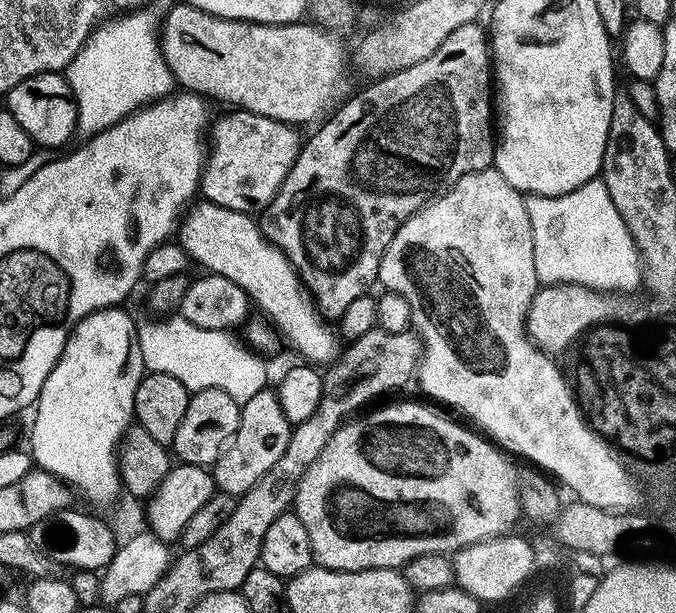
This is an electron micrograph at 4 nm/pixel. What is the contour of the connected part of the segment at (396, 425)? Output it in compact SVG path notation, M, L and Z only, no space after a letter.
M388 404L385 408L362 417L361 420L349 419L341 424L339 430L330 438L330 442L326 442L326 450L322 450L322 454L318 454L318 458L302 474L302 478L296 484L294 511L302 526L306 526L312 559L319 567L329 568L335 572L365 572L371 568L395 570L419 554L420 543L427 536L436 536L439 532L452 532L453 545L463 546L484 542L487 541L487 536L496 536L499 532L509 531L507 528L515 522L520 508L522 512L522 500L520 504L519 498L516 497L516 472L512 469L511 462L507 460L509 457L479 431L471 427L463 428L452 420L446 420L442 413L435 412L440 410L432 408L420 409L412 404Z

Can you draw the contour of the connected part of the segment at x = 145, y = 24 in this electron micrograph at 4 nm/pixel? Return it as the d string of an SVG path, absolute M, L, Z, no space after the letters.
M155 7L137 8L115 18L109 18L98 24L80 52L74 57L66 69L66 79L72 96L76 100L76 126L85 137L95 136L107 128L124 120L139 108L151 106L158 100L165 99L164 76L166 80L166 65L164 56L160 53L159 31L162 27L161 17L156 17Z

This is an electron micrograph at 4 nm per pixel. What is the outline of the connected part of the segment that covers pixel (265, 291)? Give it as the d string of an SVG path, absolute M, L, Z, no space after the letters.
M196 202L187 209L186 215L178 225L178 243L195 263L197 260L204 267L201 269L217 276L230 278L230 282L238 282L238 286L242 286L242 290L246 290L249 301L255 307L257 304L265 312L261 313L267 317L272 327L287 343L289 340L308 359L305 361L316 366L330 363L336 356L337 333L333 329L332 333L324 325L326 323L325 317L316 307L315 300L308 293L308 289L300 280L292 263L286 258L286 254L268 239L265 229L257 221L256 225L252 219L253 217L246 212L226 210L222 206L207 202Z

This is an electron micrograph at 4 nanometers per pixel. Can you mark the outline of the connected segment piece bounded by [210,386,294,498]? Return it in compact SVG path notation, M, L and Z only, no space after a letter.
M267 386L261 387L254 398L240 405L238 430L232 441L224 447L223 454L211 465L210 471L217 489L233 498L248 493L275 466L278 458L286 454L293 427L282 410L279 395L273 389L271 392Z

